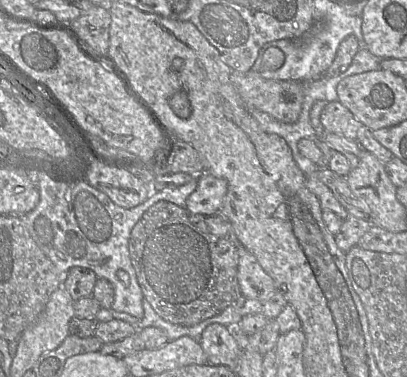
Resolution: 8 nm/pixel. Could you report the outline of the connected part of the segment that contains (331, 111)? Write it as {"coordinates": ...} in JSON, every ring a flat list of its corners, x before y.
{"coordinates":[[340,101,327,102,320,115,321,124,326,132,356,140,362,124,346,109]]}

